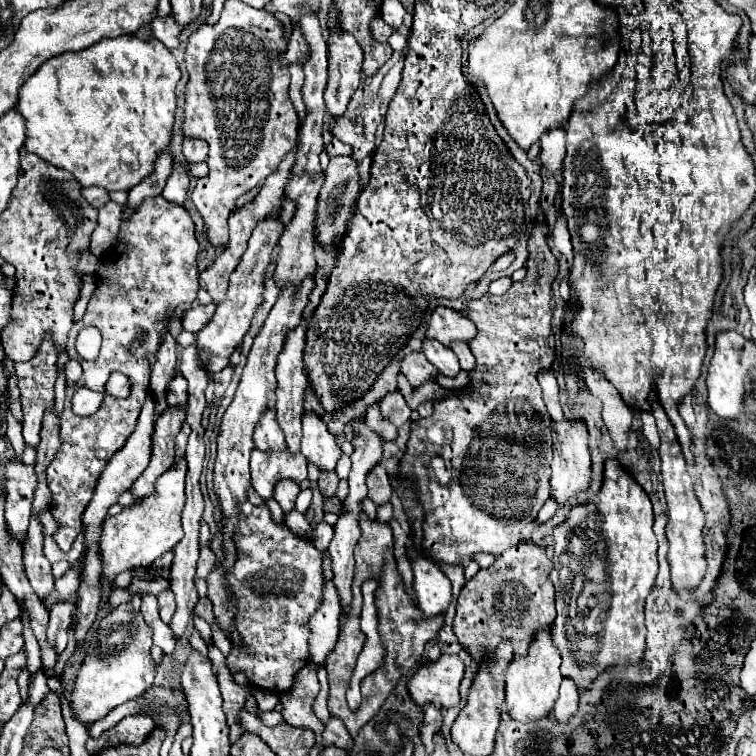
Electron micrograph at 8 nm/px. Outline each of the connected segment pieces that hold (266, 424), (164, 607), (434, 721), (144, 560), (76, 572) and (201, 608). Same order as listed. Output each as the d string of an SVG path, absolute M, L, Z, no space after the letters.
M268 408L262 418L258 420L256 428L254 428L254 444L258 450L262 452L270 452L270 450L284 450L286 442L284 442L284 434L276 422L276 410Z
M168 588L168 590L162 590L160 594L158 594L158 612L160 612L160 618L164 620L164 622L170 622L170 618L172 618L172 614L174 614L174 606L176 606L176 602L174 602L174 592Z
M426 704L424 716L422 716L422 722L420 722L420 738L422 738L422 744L426 746L428 754L430 754L430 750L434 750L432 738L434 738L434 734L440 732L440 726L442 726L440 710L434 704Z
M186 460L172 464L158 480L156 492L146 496L130 506L124 506L118 516L106 518L102 526L100 550L102 550L102 574L104 584L112 586L116 574L124 570L132 570L136 566L150 566L164 552L170 552L182 538L180 514L184 510L184 476L186 476Z
M80 558L62 578L56 580L56 588L52 590L50 598L46 600L46 606L58 602L58 598L74 598L74 602L76 602L76 598L78 598L78 586L80 586L80 568L82 568L82 560L84 560L84 558Z
M202 598L202 600L196 602L194 614L196 614L196 616L202 616L208 624L214 624L214 626L216 626L216 622L214 622L214 614L212 614L212 606L210 606L210 600L208 600L208 598Z

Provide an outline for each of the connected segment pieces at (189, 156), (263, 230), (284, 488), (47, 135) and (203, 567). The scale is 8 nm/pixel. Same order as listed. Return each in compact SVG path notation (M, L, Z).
M184 140L184 158L192 162L204 162L208 158L208 146L202 140Z
M280 212L270 214L268 218L264 218L262 222L258 222L258 226L252 232L252 238L248 242L248 250L242 256L240 264L236 266L236 270L230 274L230 286L228 286L228 294L226 300L222 304L218 304L216 314L212 316L212 320L198 332L198 348L200 348L200 360L206 366L206 370L210 374L224 370L226 364L230 362L230 354L236 350L236 346L242 342L244 334L248 332L254 312L258 310L258 306L264 302L262 294L264 294L264 276L266 270L272 262L272 254L276 252L278 240L284 232L284 224L280 222Z
M286 478L274 486L274 500L280 504L280 508L284 512L290 512L294 508L298 494L300 494L300 484L290 478Z
M102 38L90 48L54 56L44 62L20 90L16 110L26 120L24 146L42 160L72 172L82 186L130 190L152 174L154 160L170 146L176 110L174 88L178 80L180 70L176 58L156 38Z
M204 546L204 548L200 548L200 558L198 558L198 572L196 572L196 576L200 576L200 578L206 578L208 576L208 572L212 570L212 566L214 566L214 552L210 550L210 546Z

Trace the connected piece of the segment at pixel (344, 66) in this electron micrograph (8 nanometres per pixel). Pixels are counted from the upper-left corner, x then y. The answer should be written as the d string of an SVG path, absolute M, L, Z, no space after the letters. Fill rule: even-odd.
M330 4L328 22L326 22L328 32L330 32L330 38L328 38L328 74L330 76L328 76L328 86L324 90L324 100L326 100L330 114L334 114L334 116L344 114L354 90L360 84L360 68L362 68L362 50L360 50L356 38L350 32L338 28L336 20L338 20L338 10L336 10L336 6Z

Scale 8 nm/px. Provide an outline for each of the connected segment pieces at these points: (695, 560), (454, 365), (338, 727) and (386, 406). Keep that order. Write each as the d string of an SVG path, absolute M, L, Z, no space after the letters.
M666 416L656 420L658 434L660 434L660 460L662 460L662 478L664 478L664 492L666 492L666 502L668 502L668 526L666 526L666 536L670 542L668 550L668 562L672 570L672 584L674 588L694 588L702 580L706 572L706 558L704 558L704 542L702 542L702 526L704 526L704 516L698 504L698 498L694 494L692 478L682 454L682 448L678 444L674 426Z
M430 338L422 340L422 354L444 374L444 376L456 376L460 372L460 364L456 354L448 348L442 346L440 342L434 342Z
M332 716L326 726L324 726L324 732L322 732L322 738L324 738L324 744L332 744L332 746L338 746L338 748L352 748L352 738L344 726L344 722L336 716Z
M398 390L388 392L388 394L382 398L380 408L382 408L382 414L384 414L396 428L400 428L406 420L410 420L410 414L412 414L412 410L408 408L404 396L402 396Z

